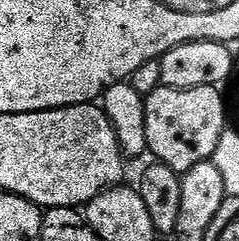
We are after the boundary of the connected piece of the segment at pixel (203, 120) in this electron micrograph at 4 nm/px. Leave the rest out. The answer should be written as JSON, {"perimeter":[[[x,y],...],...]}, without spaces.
{"perimeter":[[[163,86],[154,89],[145,99],[146,110],[146,142],[148,152],[159,163],[165,164],[176,173],[183,174],[190,170],[190,166],[198,166],[198,162],[206,162],[212,159],[212,155],[218,147],[218,140],[222,137],[220,131],[220,108],[223,106],[220,97],[221,90],[216,86],[198,86],[190,90],[178,90],[177,88],[165,88]]]}

